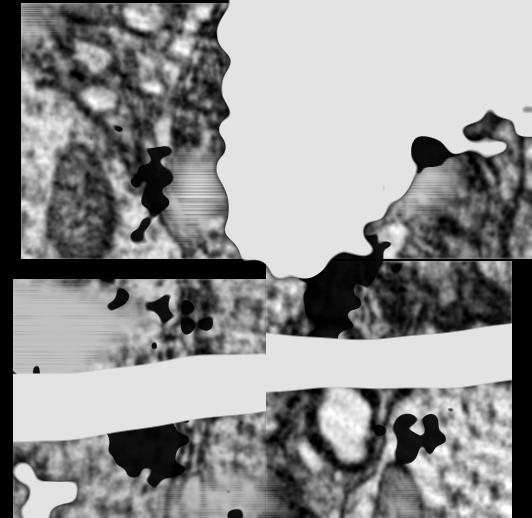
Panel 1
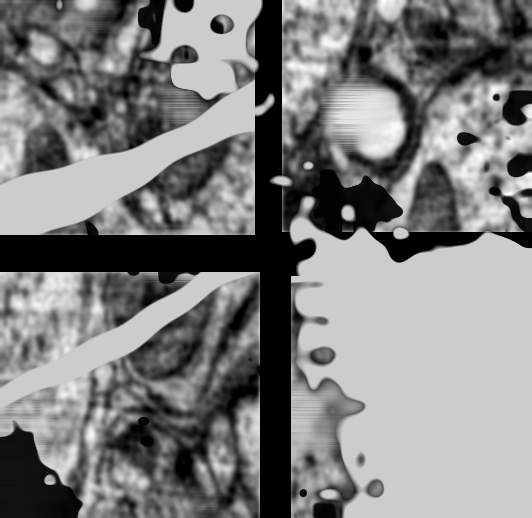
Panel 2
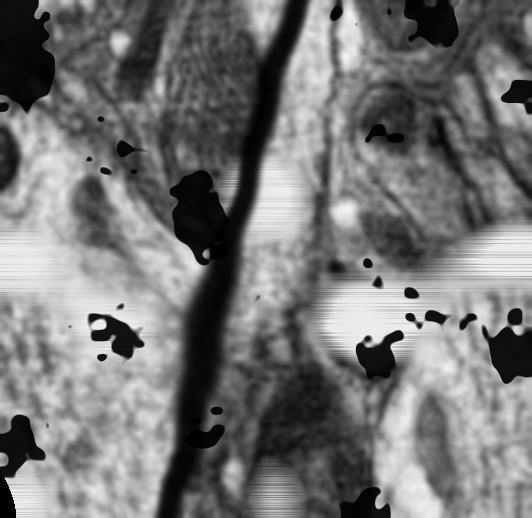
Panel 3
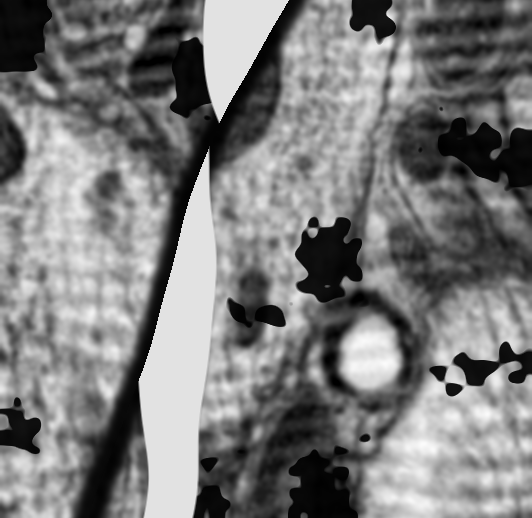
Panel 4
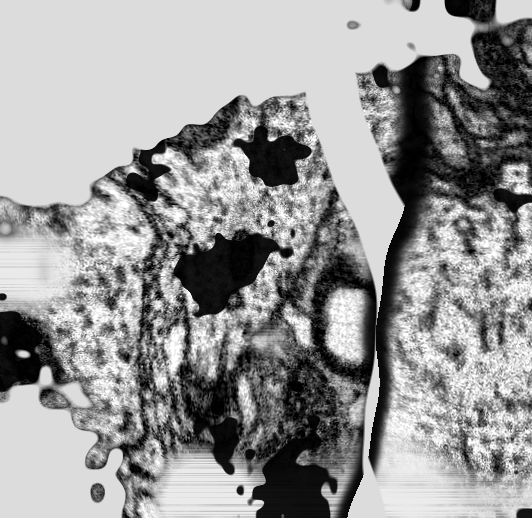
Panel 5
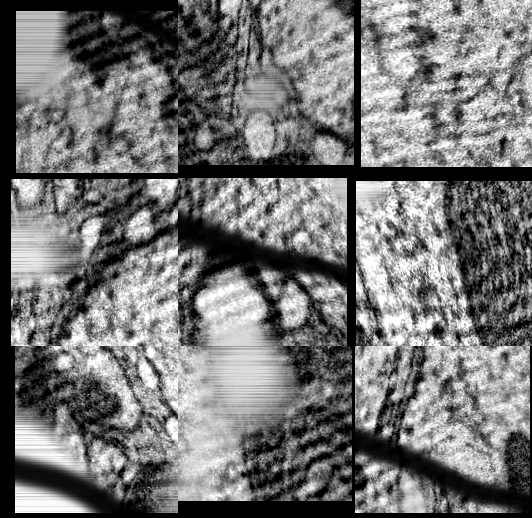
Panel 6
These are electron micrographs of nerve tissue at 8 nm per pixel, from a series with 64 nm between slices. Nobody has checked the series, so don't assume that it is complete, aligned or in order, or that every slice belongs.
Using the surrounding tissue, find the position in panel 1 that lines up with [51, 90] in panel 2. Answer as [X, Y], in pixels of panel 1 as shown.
[90, 97]

